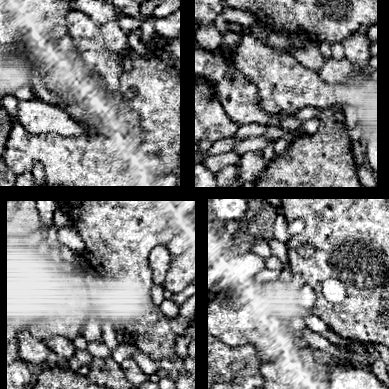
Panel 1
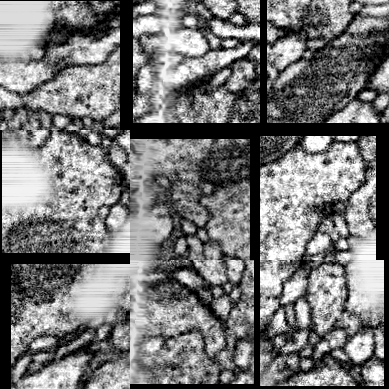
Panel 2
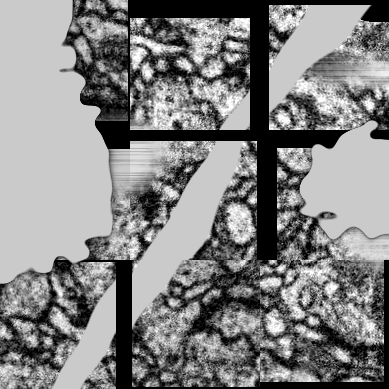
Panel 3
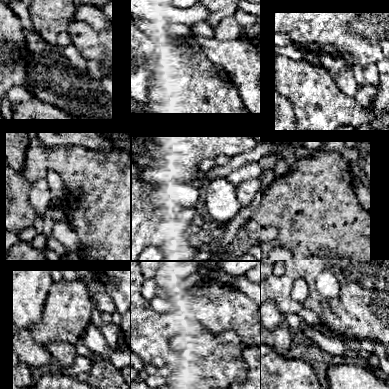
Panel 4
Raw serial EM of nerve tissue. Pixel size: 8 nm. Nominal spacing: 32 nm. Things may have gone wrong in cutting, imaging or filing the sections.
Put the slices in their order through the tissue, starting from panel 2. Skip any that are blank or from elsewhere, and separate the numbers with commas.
2, 1, 4, 3

